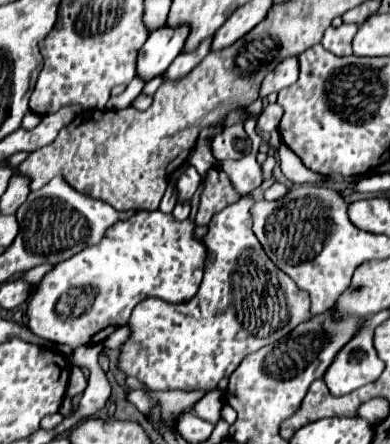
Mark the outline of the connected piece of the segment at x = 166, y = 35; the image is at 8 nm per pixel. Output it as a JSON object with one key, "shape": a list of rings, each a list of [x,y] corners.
{"shape":[[[187,25],[177,29],[161,27],[149,35],[137,59],[137,77],[143,83],[161,75],[171,65],[171,61],[181,53],[181,47],[189,35],[187,31]]]}

